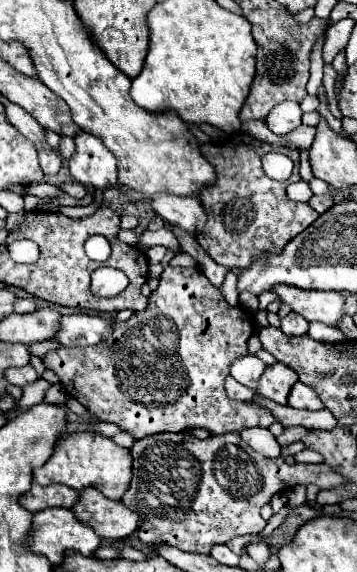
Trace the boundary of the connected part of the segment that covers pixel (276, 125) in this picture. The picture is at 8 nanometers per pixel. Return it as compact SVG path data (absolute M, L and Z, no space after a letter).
M284 101L272 109L266 117L266 125L274 135L288 135L302 123L300 105L294 101Z

